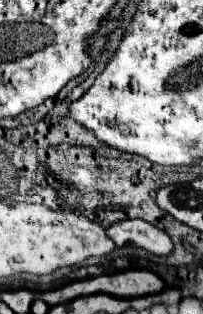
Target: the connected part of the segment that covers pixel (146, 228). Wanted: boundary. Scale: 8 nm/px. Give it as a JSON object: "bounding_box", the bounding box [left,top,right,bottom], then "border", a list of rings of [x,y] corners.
{"bounding_box":[106,220,174,256],"border":[[[124,220],[112,224],[106,234],[114,240],[118,248],[122,246],[138,246],[158,256],[168,256],[174,248],[170,236],[144,220]]]}

